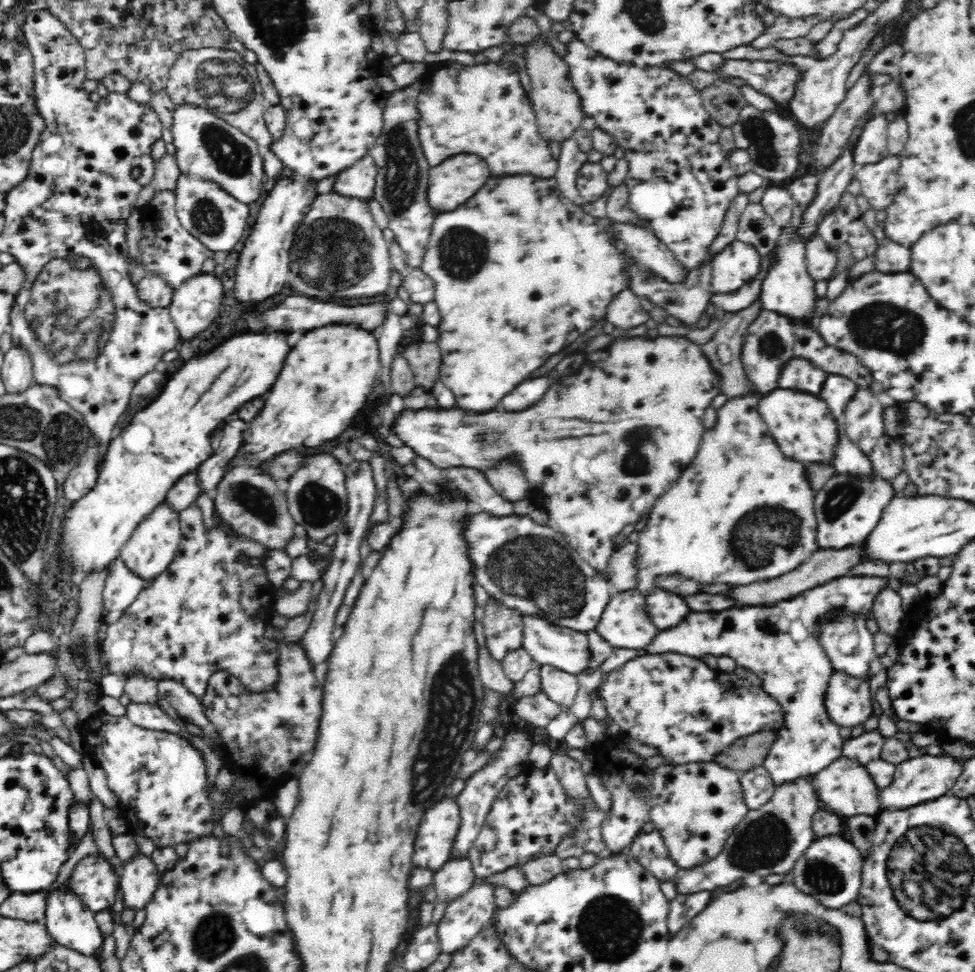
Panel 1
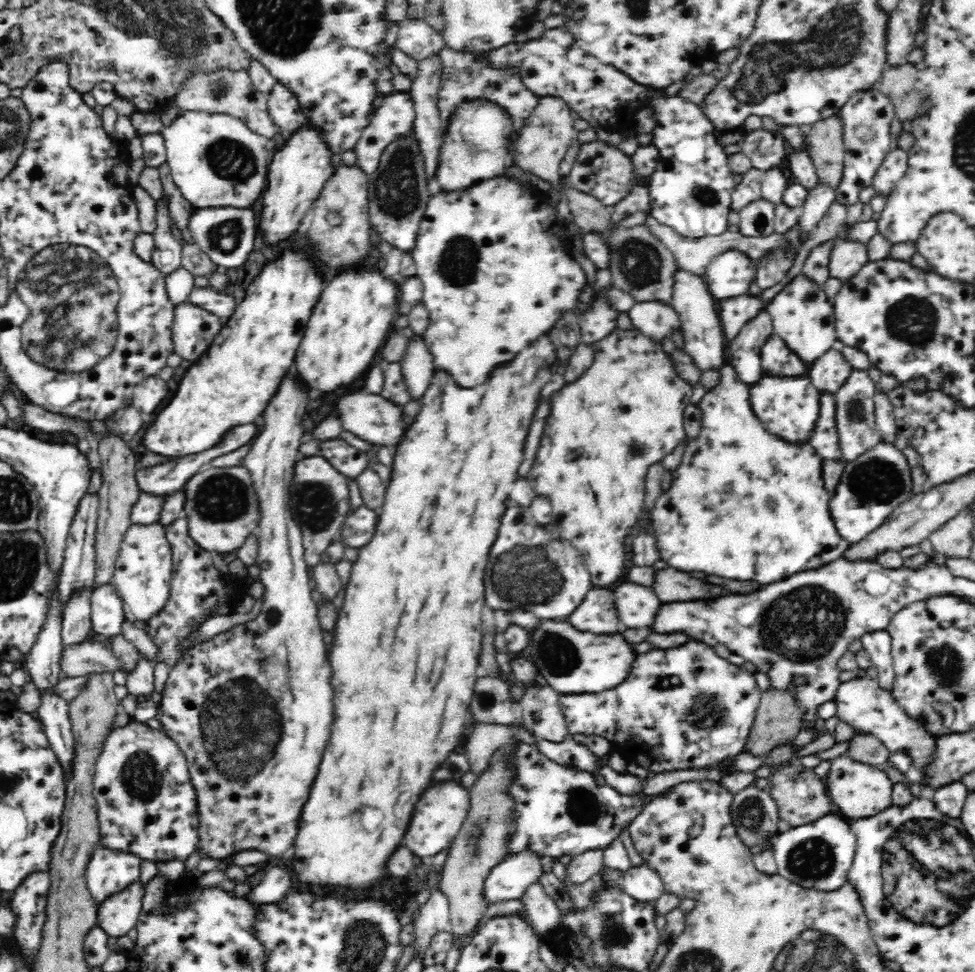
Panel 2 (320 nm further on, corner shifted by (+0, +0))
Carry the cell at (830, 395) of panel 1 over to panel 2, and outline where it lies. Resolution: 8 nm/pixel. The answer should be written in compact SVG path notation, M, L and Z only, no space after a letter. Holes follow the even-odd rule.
M828 350L810 364L809 379L822 392L836 394L850 378L853 368L844 360L841 352Z

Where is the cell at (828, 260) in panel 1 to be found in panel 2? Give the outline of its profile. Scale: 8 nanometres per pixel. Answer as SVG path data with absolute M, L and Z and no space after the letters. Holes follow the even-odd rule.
M836 239L828 256L828 276L836 280L848 280L867 263L866 245L861 242Z

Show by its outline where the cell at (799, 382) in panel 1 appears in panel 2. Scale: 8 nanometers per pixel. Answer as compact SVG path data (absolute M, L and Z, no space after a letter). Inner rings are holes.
M774 334L762 348L762 364L768 376L809 376L811 365L790 350L784 340Z

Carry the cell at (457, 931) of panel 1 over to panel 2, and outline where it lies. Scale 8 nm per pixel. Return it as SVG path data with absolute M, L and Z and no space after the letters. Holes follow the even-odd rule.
M522 852L519 855L505 856L505 859L493 866L483 882L483 899L490 905L504 900L517 900L524 894L529 884L537 881L544 873L542 858L532 852Z

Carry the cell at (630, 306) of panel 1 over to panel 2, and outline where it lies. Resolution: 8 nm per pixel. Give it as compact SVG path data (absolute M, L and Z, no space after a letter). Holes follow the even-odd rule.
M636 301L627 312L634 329L652 340L662 341L680 326L677 314L669 304Z

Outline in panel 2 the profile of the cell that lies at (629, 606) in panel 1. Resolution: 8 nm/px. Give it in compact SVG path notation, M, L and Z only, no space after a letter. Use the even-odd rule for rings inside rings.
M594 587L588 600L576 608L574 616L566 619L578 630L593 632L597 635L615 635L620 630L620 618L616 612L616 593L614 590Z

